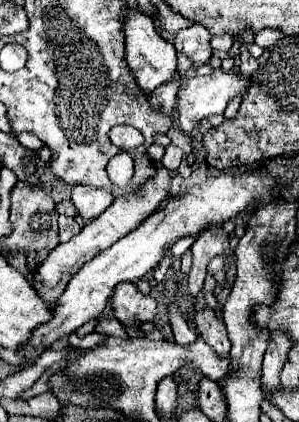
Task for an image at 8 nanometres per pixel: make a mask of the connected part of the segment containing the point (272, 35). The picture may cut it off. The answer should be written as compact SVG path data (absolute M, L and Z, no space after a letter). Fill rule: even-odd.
M265 28L263 32L257 32L257 34L255 34L255 44L259 44L261 48L267 48L267 46L275 44L275 42L281 40L281 38L283 38L283 32L275 32L275 30Z

